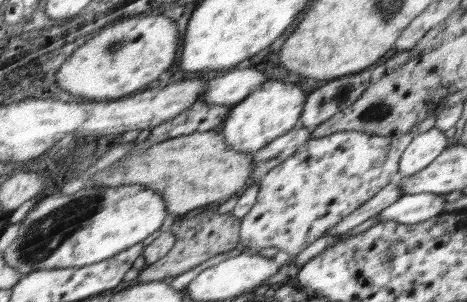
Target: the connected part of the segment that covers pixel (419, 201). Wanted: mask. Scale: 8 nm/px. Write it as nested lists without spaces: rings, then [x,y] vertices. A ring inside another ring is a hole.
[[[440,193],[404,194],[376,216],[379,222],[395,220],[414,225],[442,214],[446,203],[447,198]]]

